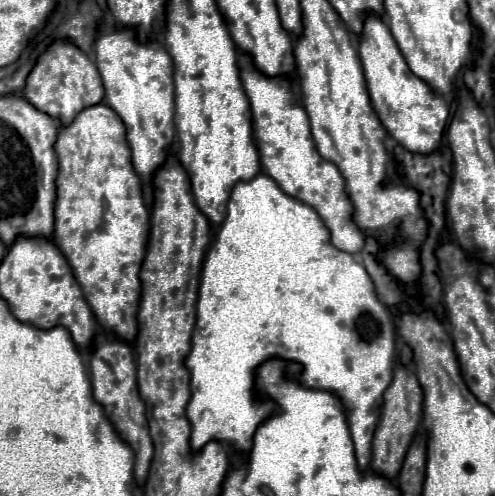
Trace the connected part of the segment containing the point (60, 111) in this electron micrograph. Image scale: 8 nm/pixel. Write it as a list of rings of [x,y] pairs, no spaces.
[[[54,41],[38,59],[34,69],[26,79],[26,87],[22,93],[36,109],[52,115],[62,125],[70,123],[84,107],[96,105],[104,97],[104,87],[96,65],[88,59],[88,55],[78,49],[70,41]]]

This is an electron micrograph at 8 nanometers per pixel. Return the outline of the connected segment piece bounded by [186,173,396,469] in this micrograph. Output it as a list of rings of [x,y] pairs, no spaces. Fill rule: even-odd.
[[[266,173],[236,183],[228,201],[228,215],[204,259],[196,309],[198,319],[192,335],[192,351],[186,357],[186,367],[192,375],[192,397],[186,417],[192,423],[190,445],[194,451],[212,439],[228,441],[244,453],[250,449],[252,433],[260,421],[276,411],[274,401],[262,401],[252,391],[252,369],[270,357],[282,357],[302,363],[302,385],[340,395],[348,411],[358,465],[360,469],[370,465],[372,433],[380,415],[384,389],[392,381],[396,329],[364,265],[332,245],[328,227],[310,205],[286,195]]]

